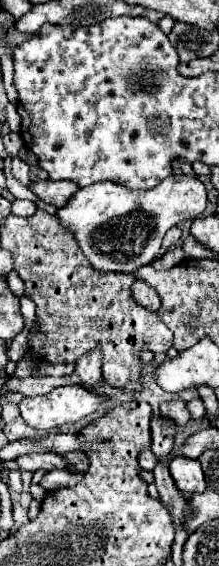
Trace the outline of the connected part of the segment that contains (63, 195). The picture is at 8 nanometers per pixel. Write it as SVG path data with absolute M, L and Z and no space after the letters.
M39 180L39 182L31 182L27 188L29 188L37 198L41 198L43 202L61 208L61 206L69 200L69 196L71 196L79 186L73 184L73 182L65 182L65 180L63 180L63 182Z

